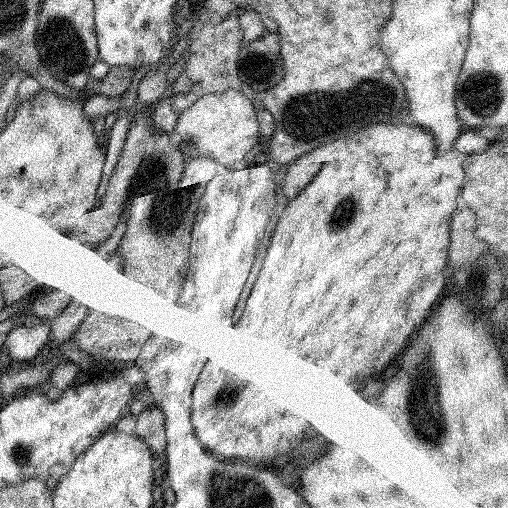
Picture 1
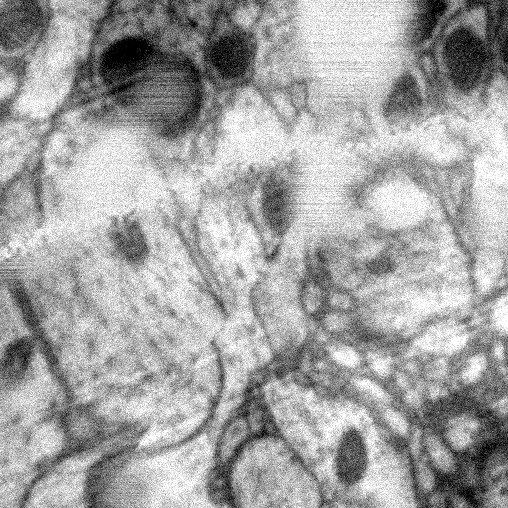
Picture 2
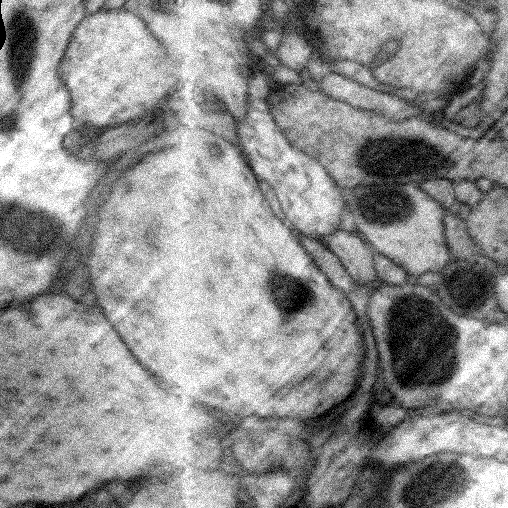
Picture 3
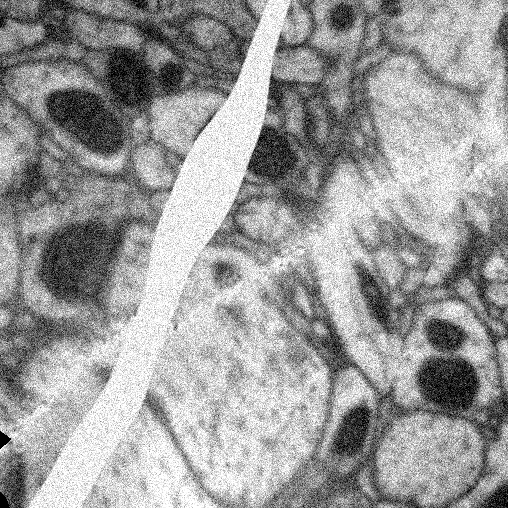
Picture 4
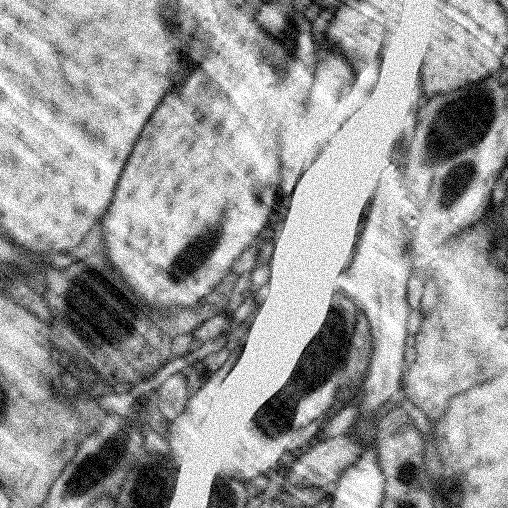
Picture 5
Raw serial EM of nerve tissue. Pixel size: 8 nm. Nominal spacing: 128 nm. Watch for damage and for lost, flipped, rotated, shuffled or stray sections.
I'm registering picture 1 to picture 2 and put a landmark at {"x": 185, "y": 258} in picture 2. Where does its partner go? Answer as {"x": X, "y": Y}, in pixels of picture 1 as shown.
{"x": 284, "y": 246}

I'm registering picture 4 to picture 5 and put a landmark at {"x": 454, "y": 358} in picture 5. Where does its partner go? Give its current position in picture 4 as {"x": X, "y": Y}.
{"x": 411, "y": 136}

